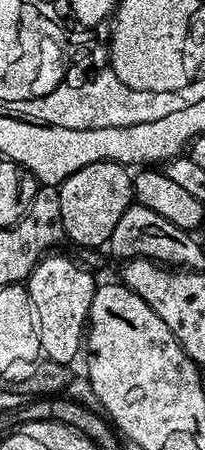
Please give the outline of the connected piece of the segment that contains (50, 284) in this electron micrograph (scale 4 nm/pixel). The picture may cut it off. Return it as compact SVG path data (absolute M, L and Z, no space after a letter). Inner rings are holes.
M48 254L39 260L35 270L28 275L26 287L36 315L41 353L54 362L71 365L79 352L81 355L86 340L86 325L89 323L91 300L95 296L98 280L70 257L56 255Z

